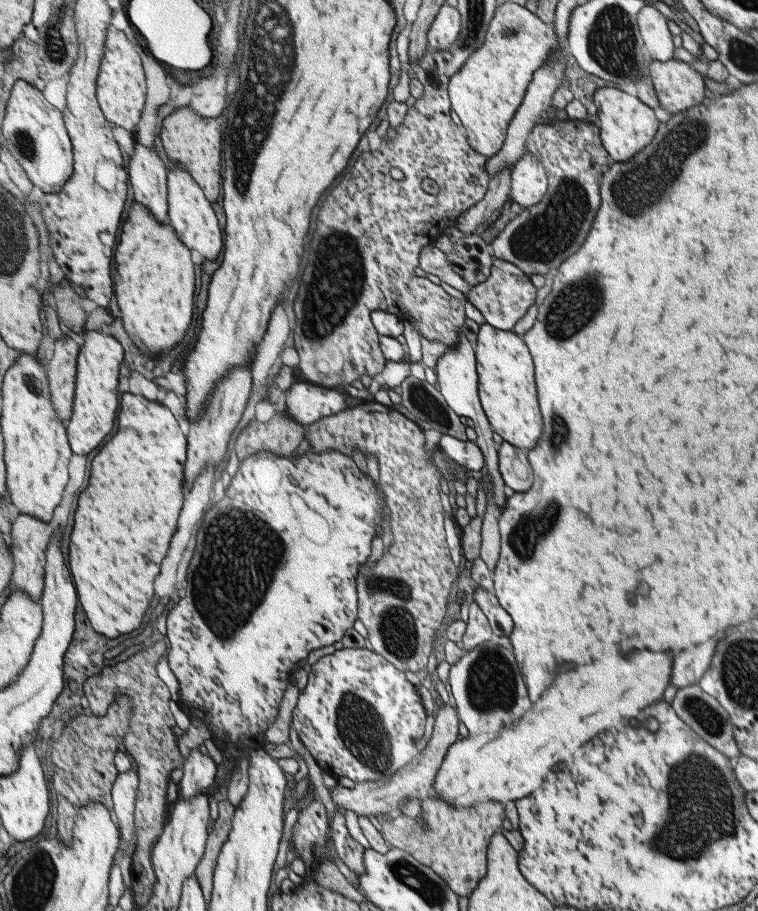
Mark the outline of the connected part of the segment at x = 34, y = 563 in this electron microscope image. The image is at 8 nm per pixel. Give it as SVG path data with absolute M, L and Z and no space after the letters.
M18 514L14 523L13 535L15 538L12 552L14 552L14 558L17 562L14 588L31 594L33 599L42 603L47 585L48 554L46 553L50 549L50 543L55 536L56 528L52 524L40 520L40 518L30 516L30 514Z

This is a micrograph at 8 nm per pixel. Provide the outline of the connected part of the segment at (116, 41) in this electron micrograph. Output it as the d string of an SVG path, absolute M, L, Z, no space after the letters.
M111 26L99 80L99 99L110 121L132 132L142 120L149 101L147 70L144 60L130 36L124 30Z

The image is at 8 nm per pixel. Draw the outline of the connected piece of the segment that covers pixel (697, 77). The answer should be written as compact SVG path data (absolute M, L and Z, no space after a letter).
M650 60L652 82L662 108L668 112L683 112L698 106L706 98L705 80L700 72L686 62Z

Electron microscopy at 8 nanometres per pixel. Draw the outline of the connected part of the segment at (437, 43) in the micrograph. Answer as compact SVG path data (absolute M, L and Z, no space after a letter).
M448 4L442 5L428 31L428 50L450 51L450 47L458 41L460 23L462 20L457 8L452 8Z

